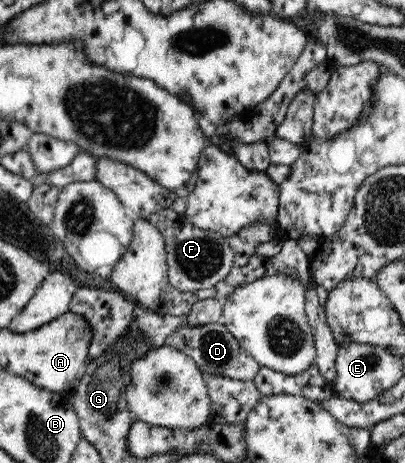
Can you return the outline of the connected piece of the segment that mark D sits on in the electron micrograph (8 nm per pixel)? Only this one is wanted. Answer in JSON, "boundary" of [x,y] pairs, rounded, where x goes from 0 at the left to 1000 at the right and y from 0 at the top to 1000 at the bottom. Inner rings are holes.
{"boundary":[[[506,700],[491,706],[437,708],[407,739],[417,749],[459,762],[486,788],[501,808],[575,816],[575,821],[625,823],[640,803],[644,786],[593,747],[583,728],[560,706],[543,700]]]}

